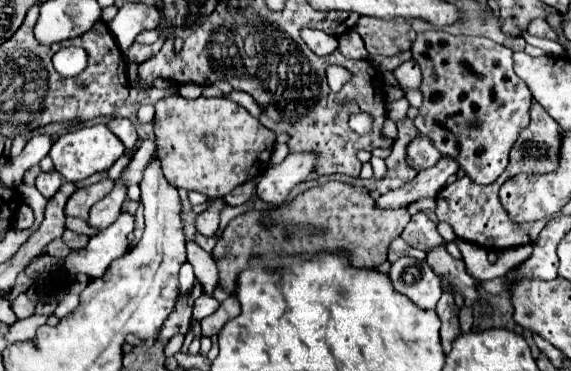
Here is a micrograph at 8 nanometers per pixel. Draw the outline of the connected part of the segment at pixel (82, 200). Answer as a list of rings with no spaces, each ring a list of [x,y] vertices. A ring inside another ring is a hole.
[[[104,178],[92,186],[86,186],[86,188],[78,188],[66,202],[66,216],[74,216],[74,218],[82,218],[82,220],[88,220],[88,214],[90,214],[90,208],[102,200],[106,194],[110,194],[110,190],[114,188],[114,182]]]

